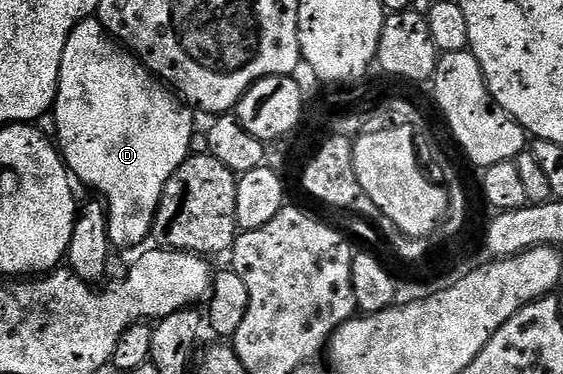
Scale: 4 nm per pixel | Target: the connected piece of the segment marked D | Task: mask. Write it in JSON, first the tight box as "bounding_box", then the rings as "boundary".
{"bounding_box":[55,18,197,249],"boundary":[[[88,18],[82,20],[77,27],[69,34],[69,42],[65,42],[65,54],[61,58],[61,70],[59,71],[59,89],[55,95],[55,136],[59,154],[63,158],[67,171],[71,173],[76,181],[79,180],[87,188],[96,188],[98,195],[102,197],[107,206],[107,221],[109,222],[109,238],[116,249],[131,248],[134,244],[139,244],[143,239],[151,236],[151,227],[157,214],[157,206],[169,178],[180,166],[187,161],[188,156],[192,155],[191,139],[197,134],[195,120],[192,109],[170,87],[164,86],[156,77],[152,76],[151,71],[138,60],[128,49],[113,42],[112,37],[107,35],[103,29],[103,23],[98,18]]]}

